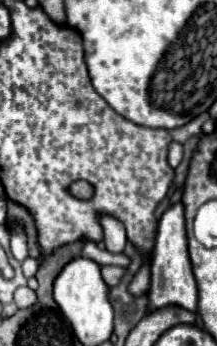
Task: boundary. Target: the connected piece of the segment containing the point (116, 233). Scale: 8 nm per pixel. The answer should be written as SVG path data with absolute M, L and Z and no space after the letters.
M101 215L99 223L103 227L103 241L107 245L107 251L111 253L121 253L123 247L127 245L128 239L125 235L125 227L119 219L111 215Z

